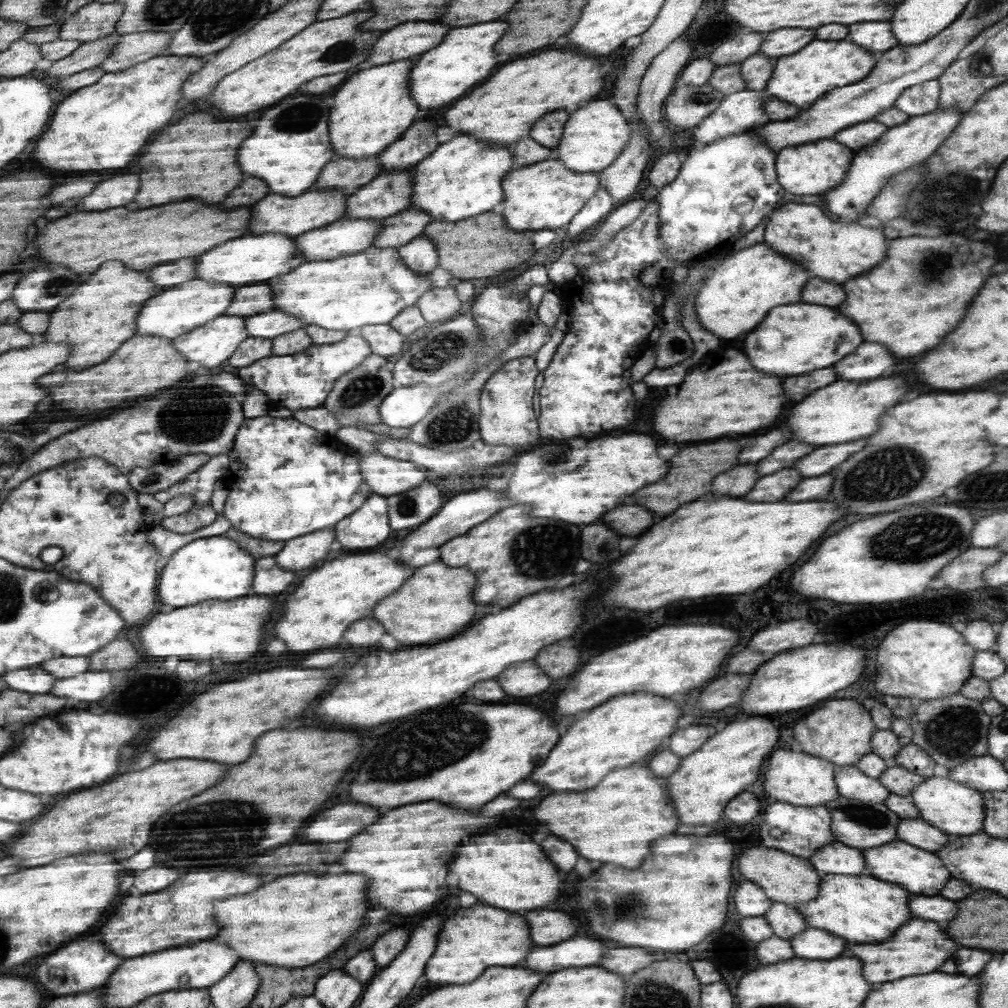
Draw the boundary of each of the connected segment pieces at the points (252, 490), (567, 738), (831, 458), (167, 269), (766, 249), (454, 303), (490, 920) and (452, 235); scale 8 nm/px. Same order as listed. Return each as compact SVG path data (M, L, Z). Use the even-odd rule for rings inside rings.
M262 410L249 412L229 456L229 472L222 478L228 488L224 518L236 530L264 540L292 540L314 530L332 528L336 522L353 514L373 494L362 476L361 456L333 437L322 437L317 428L292 418L274 418Z
M634 694L634 696L616 696L614 700L608 700L602 706L594 708L592 712L582 714L580 720L576 720L562 736L562 746L558 740L558 748L554 748L554 752L550 752L550 756L546 758L546 764L542 764L542 768L538 768L538 772L534 772L534 776L530 776L532 782L536 782L538 786L554 792L582 792L588 788L598 786L604 776L614 770L614 768L624 768L630 766L642 758L648 758L648 754L652 754L660 742L670 736L674 732L674 724L680 718L680 708L676 706L676 702L664 700L660 696L652 696L652 694Z
M856 440L850 444L838 444L838 446L822 446L816 448L814 454L800 458L794 468L800 470L800 474L804 474L804 478L812 478L812 476L822 476L828 474L834 466L842 464L850 454L862 450L866 440Z
M196 257L160 264L148 272L148 277L150 282L158 284L160 289L170 289L194 279L194 265L196 265Z
M756 243L741 249L729 258L722 258L721 262L714 266L714 269L707 272L695 298L698 320L700 320L702 328L708 328L710 332L714 332L723 343L734 340L744 332L752 331L774 307L801 302L802 293L800 290L804 290L806 280L808 280L808 272L804 268L796 266L792 260L786 260L786 256L774 252L774 248L770 248L770 244Z
M454 284L445 288L434 287L418 299L416 306L426 322L438 324L442 320L452 320L454 316L462 314L464 302L460 302L454 290Z
M484 904L458 908L452 916L444 920L442 936L438 936L438 954L434 952L434 960L430 960L430 968L426 968L427 986L474 982L484 972L484 968L516 966L530 950L528 926L522 916Z
M484 212L482 216L474 216L466 222L464 220L462 222L430 221L421 236L426 236L434 242L438 250L440 268L448 270L454 276L453 280L492 278L496 270L512 270L520 266L524 260L532 258L534 254L530 232L508 230L504 226L502 216L494 212Z

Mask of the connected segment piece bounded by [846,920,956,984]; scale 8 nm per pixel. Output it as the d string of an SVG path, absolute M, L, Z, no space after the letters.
M910 920L910 924L904 924L904 928L900 928L900 932L890 940L882 944L848 944L846 952L862 960L862 966L866 968L866 980L870 980L870 984L936 972L938 966L942 966L946 958L956 950L955 941L948 938L940 926L945 924L936 924L930 920Z

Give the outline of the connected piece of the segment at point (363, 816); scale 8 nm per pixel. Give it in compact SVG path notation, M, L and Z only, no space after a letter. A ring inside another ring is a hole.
M354 802L336 804L310 820L304 830L306 842L340 842L356 836L364 826L372 824L380 812Z

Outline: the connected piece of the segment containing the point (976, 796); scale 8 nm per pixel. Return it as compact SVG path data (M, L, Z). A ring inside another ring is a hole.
M930 777L914 788L914 794L909 797L920 810L920 818L926 820L928 824L938 826L942 832L952 836L968 836L982 830L982 818L986 814L982 806L984 798L974 788L959 783L950 778Z

